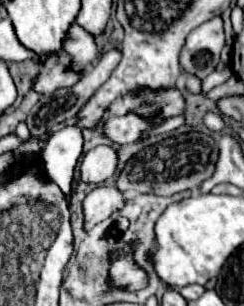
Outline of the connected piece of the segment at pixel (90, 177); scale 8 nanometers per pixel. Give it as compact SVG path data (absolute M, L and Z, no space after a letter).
M99 145L91 151L87 151L81 159L81 181L83 183L103 183L115 173L117 167L117 155L111 147Z

